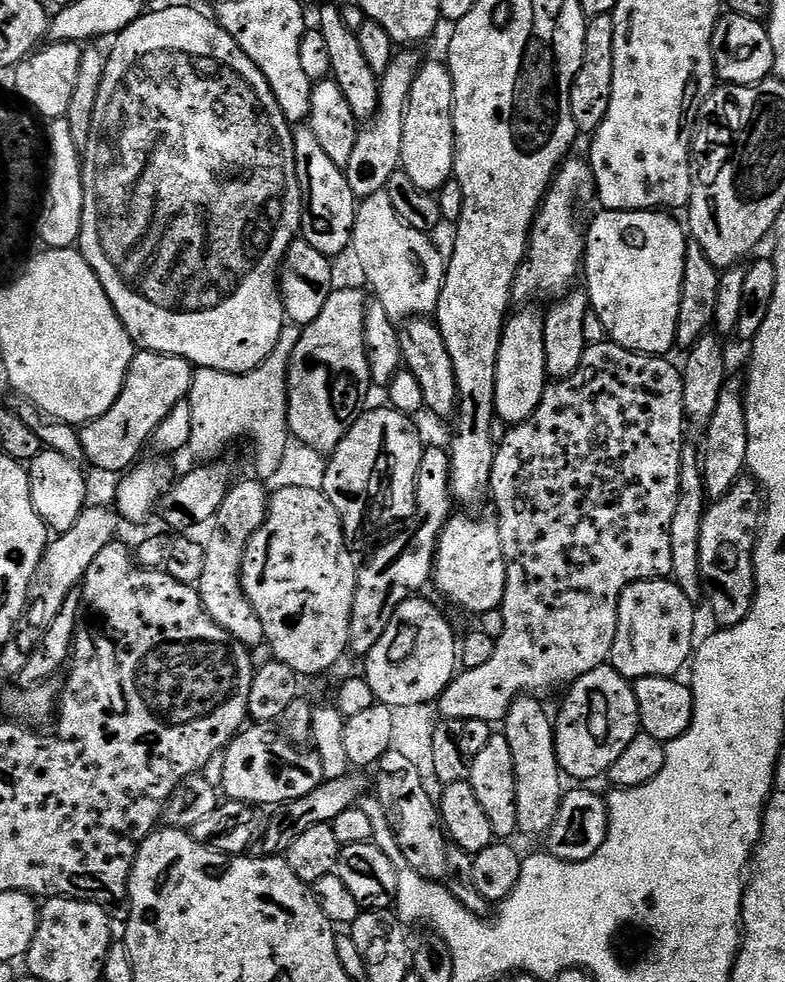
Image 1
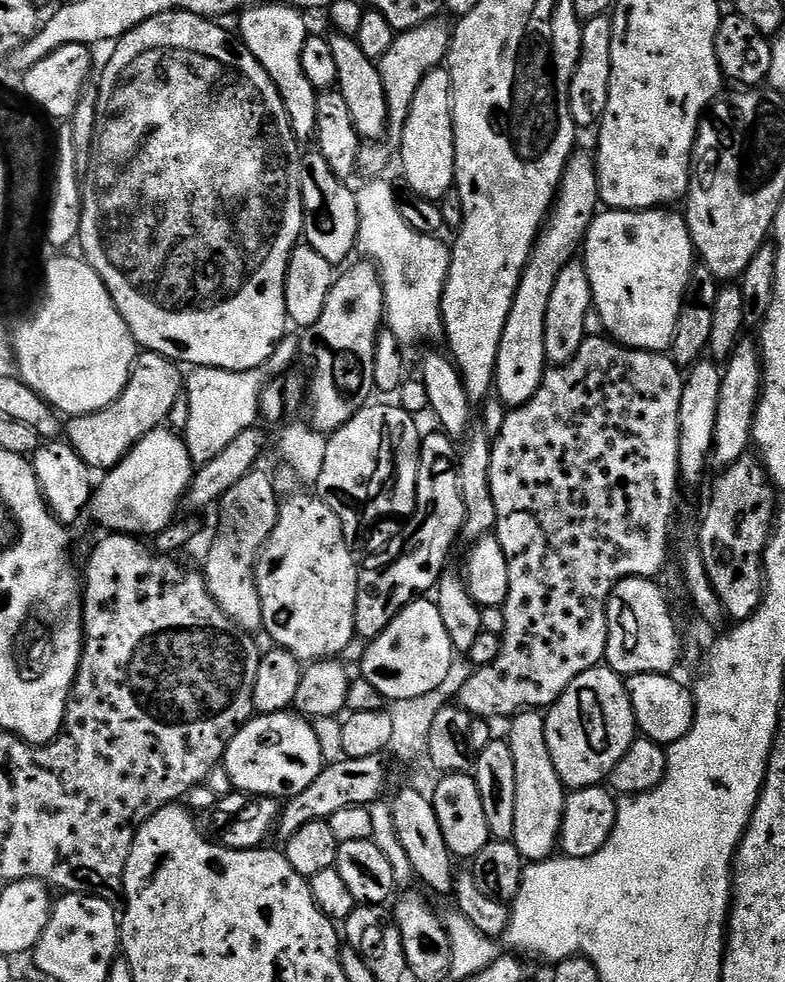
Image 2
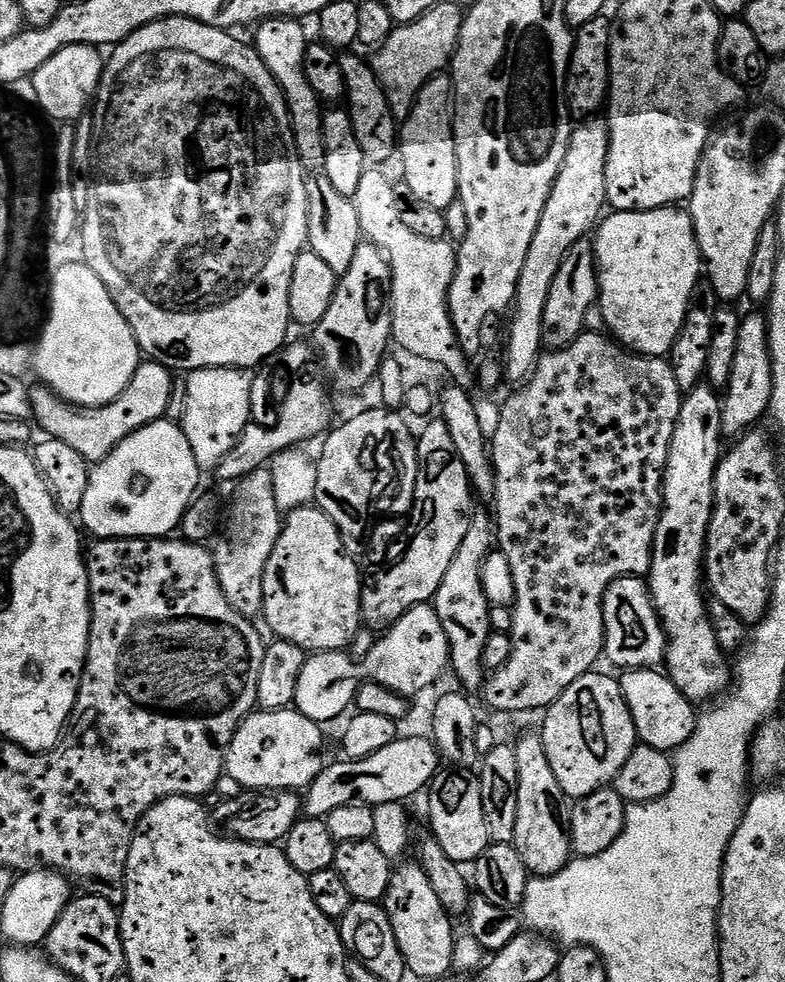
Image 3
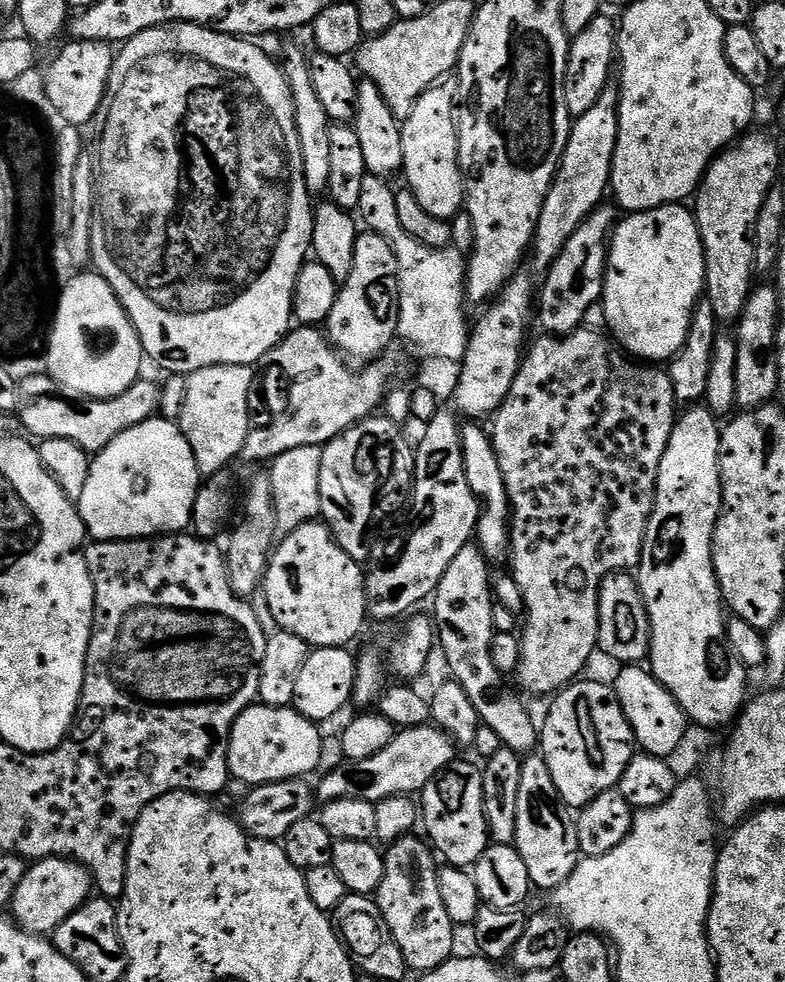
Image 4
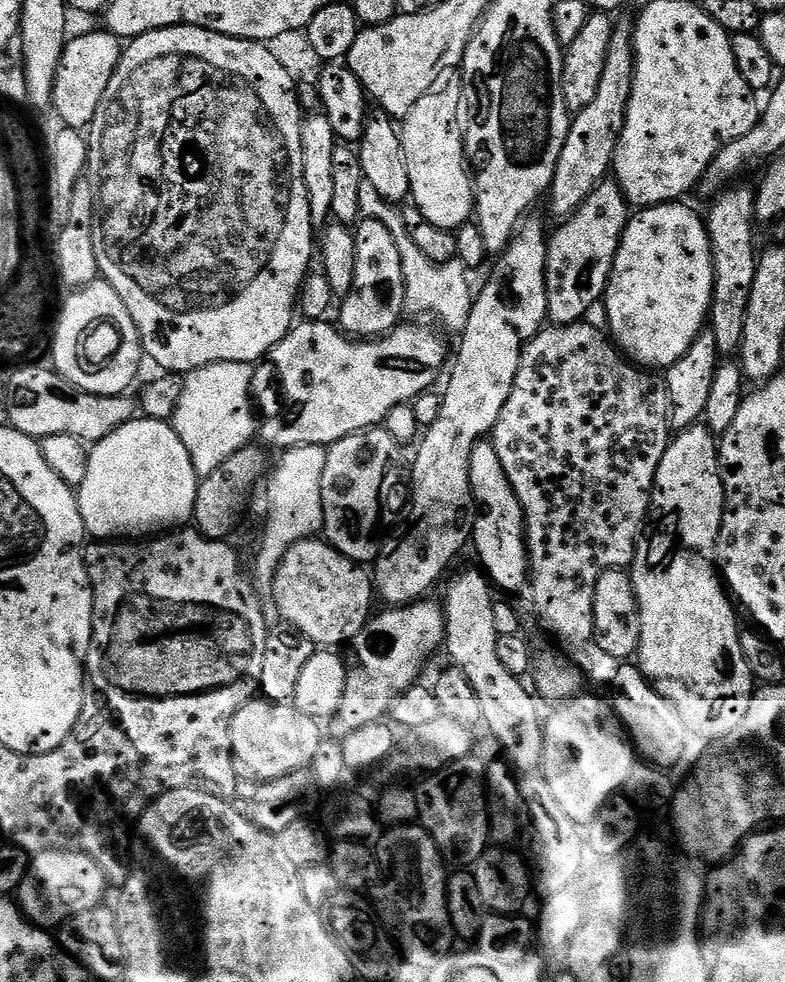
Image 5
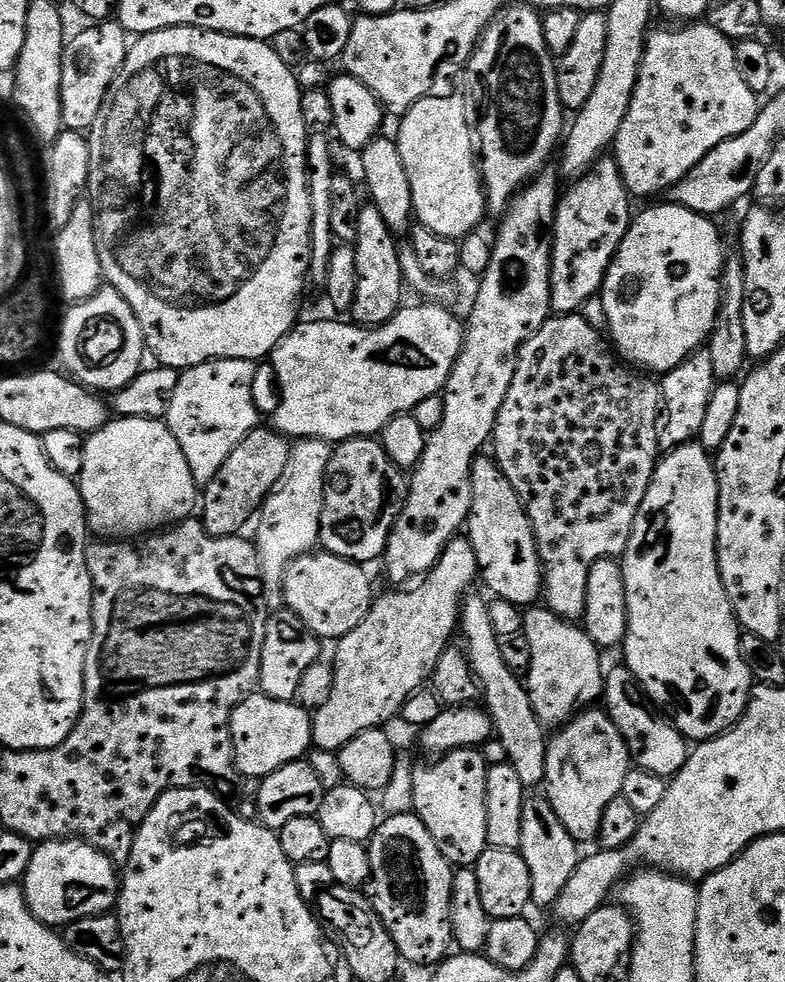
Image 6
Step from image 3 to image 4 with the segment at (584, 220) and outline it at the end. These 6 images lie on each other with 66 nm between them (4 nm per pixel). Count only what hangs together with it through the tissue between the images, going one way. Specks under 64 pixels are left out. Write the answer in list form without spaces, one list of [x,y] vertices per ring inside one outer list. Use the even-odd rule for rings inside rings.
[[[608,86],[604,93],[586,110],[586,114],[575,117],[572,133],[566,142],[566,150],[560,159],[560,167],[556,169],[556,177],[552,179],[550,190],[546,194],[546,202],[542,206],[542,214],[536,223],[536,234],[530,245],[532,268],[537,274],[547,272],[566,244],[566,238],[578,230],[584,219],[601,205],[603,196],[610,188],[612,179],[612,159],[614,146],[618,138],[618,114],[616,107],[620,104],[620,94],[615,87]]]

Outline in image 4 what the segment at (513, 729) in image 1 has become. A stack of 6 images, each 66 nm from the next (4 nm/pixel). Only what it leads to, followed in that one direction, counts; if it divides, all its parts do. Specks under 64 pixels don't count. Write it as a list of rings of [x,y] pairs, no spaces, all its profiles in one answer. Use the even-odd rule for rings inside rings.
[[[528,754],[520,761],[522,778],[518,781],[518,818],[516,819],[516,839],[514,847],[522,854],[526,870],[537,889],[557,888],[581,863],[578,846],[578,830],[573,813],[560,799],[550,778],[550,770],[543,756]]]

